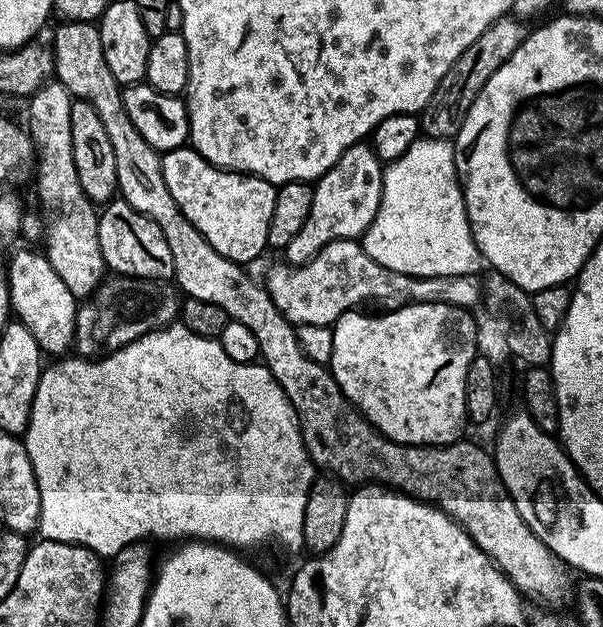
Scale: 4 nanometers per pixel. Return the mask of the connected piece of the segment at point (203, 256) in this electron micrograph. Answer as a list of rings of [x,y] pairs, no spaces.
[[[65,22],[58,25],[59,29],[54,33],[54,45],[52,44],[52,52],[54,55],[54,72],[53,76],[58,80],[65,89],[67,89],[71,97],[92,103],[92,107],[96,107],[96,115],[100,115],[100,123],[104,123],[104,131],[108,131],[108,139],[112,142],[112,155],[116,155],[116,179],[118,180],[118,193],[121,200],[127,201],[133,209],[140,211],[148,219],[152,219],[152,223],[156,223],[156,227],[160,227],[160,231],[164,231],[164,239],[168,243],[168,251],[172,251],[172,267],[174,268],[174,276],[172,278],[173,284],[186,297],[192,299],[204,299],[204,303],[216,303],[216,307],[221,307],[222,310],[230,317],[231,321],[236,323],[244,323],[244,327],[248,327],[248,331],[252,331],[252,335],[256,335],[258,340],[258,355],[261,364],[265,365],[268,371],[276,379],[276,383],[280,383],[280,387],[284,391],[284,395],[290,401],[290,406],[294,408],[294,415],[298,419],[298,427],[302,430],[302,442],[306,448],[306,454],[310,456],[311,461],[319,470],[325,471],[327,474],[333,475],[343,483],[351,483],[350,481],[358,481],[354,483],[377,483],[383,487],[389,487],[397,492],[405,493],[407,497],[415,497],[418,501],[425,501],[426,504],[434,506],[442,513],[446,513],[457,525],[462,528],[467,535],[476,543],[476,547],[480,547],[480,551],[484,551],[484,555],[488,555],[491,563],[498,566],[509,581],[512,582],[515,589],[523,598],[529,599],[531,597],[534,601],[539,601],[539,606],[549,607],[551,610],[558,611],[563,607],[569,606],[574,596],[574,587],[576,584],[575,578],[572,576],[571,570],[568,568],[565,561],[561,561],[546,544],[544,544],[538,536],[532,531],[532,527],[528,527],[528,523],[524,523],[524,519],[520,515],[520,511],[516,511],[516,503],[510,498],[510,492],[506,489],[505,483],[500,479],[498,469],[494,466],[494,458],[489,452],[486,453],[478,445],[473,445],[470,441],[459,439],[453,445],[443,445],[435,447],[433,445],[402,445],[399,441],[390,441],[383,433],[378,432],[361,413],[355,409],[352,402],[340,391],[340,387],[336,383],[334,374],[330,372],[329,368],[320,363],[316,363],[312,359],[308,359],[304,355],[304,351],[298,342],[298,334],[296,326],[288,319],[284,319],[284,315],[280,315],[280,307],[276,307],[276,303],[272,303],[272,295],[268,295],[265,284],[261,280],[253,281],[248,274],[245,273],[243,266],[236,261],[229,261],[224,255],[220,255],[220,251],[216,251],[216,247],[212,247],[212,243],[208,243],[208,239],[204,239],[204,235],[200,235],[200,231],[196,231],[193,223],[182,214],[180,207],[176,207],[176,199],[172,199],[172,191],[168,191],[168,183],[164,183],[164,171],[162,170],[162,158],[159,150],[154,149],[148,143],[148,139],[144,139],[144,135],[140,135],[140,131],[136,131],[136,127],[132,127],[132,119],[128,119],[128,111],[124,111],[124,103],[122,102],[123,86],[118,84],[118,81],[112,75],[112,71],[108,71],[108,63],[104,63],[104,47],[100,47],[100,31],[97,24],[90,24],[88,22]]]

